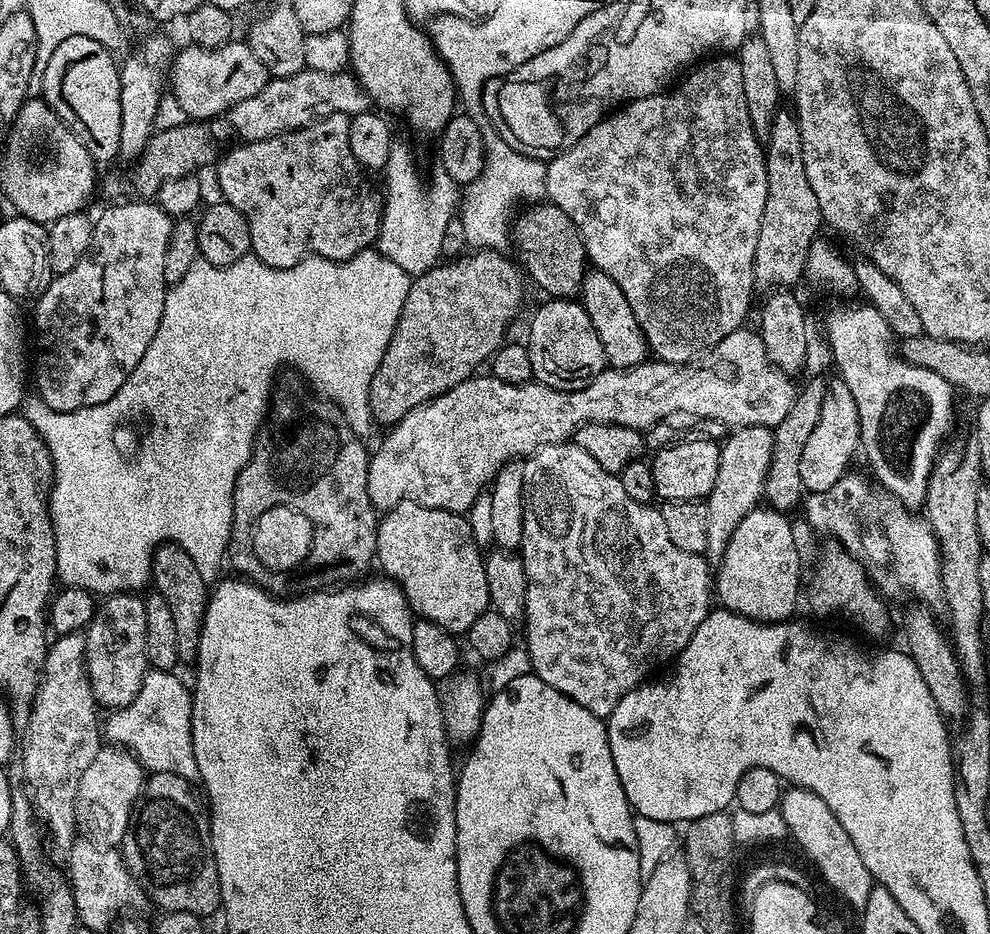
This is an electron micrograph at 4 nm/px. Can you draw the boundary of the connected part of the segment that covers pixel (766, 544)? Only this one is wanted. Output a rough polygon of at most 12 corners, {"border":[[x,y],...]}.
{"border":[[757,506],[714,572],[729,612],[793,619],[802,557],[789,517]]}

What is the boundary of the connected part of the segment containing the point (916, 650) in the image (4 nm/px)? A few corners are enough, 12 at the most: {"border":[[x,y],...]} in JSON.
{"border":[[933,609],[904,612],[906,651],[945,721],[969,707],[960,661]]}

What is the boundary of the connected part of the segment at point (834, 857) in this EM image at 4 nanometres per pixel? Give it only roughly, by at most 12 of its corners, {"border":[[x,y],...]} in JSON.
{"border":[[783,789],[787,835],[856,910],[874,881],[834,810]]}

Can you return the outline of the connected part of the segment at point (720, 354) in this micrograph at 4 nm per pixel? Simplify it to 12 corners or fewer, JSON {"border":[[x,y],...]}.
{"border":[[759,331],[554,390],[473,374],[391,425],[377,510],[467,513],[583,424],[773,429],[793,377]]}

